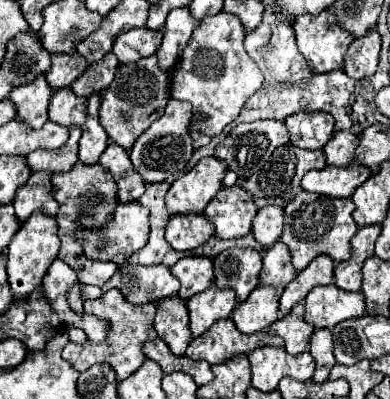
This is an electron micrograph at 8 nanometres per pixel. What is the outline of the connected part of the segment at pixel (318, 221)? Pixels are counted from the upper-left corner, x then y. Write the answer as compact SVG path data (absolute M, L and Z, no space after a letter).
M299 192L287 206L285 206L285 230L281 242L287 244L291 250L291 264L297 272L301 272L309 262L321 254L331 256L335 262L349 258L351 238L357 232L357 226L351 218L355 204L343 198L329 198L313 192Z

